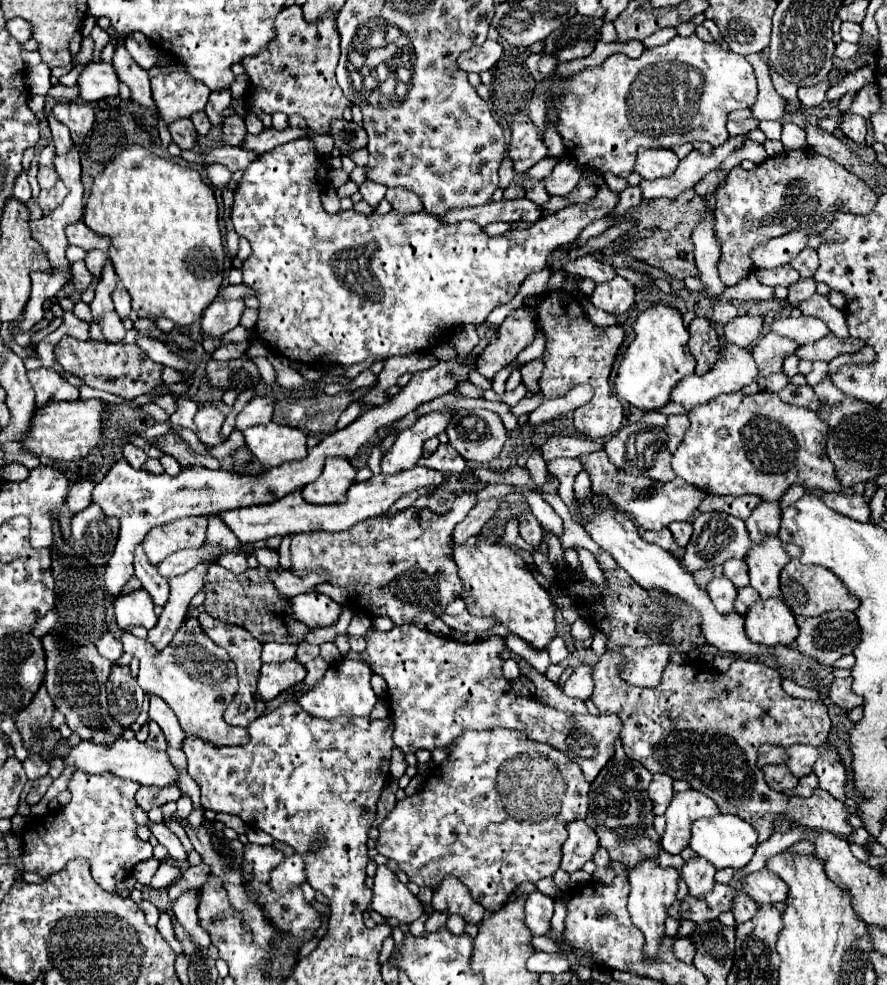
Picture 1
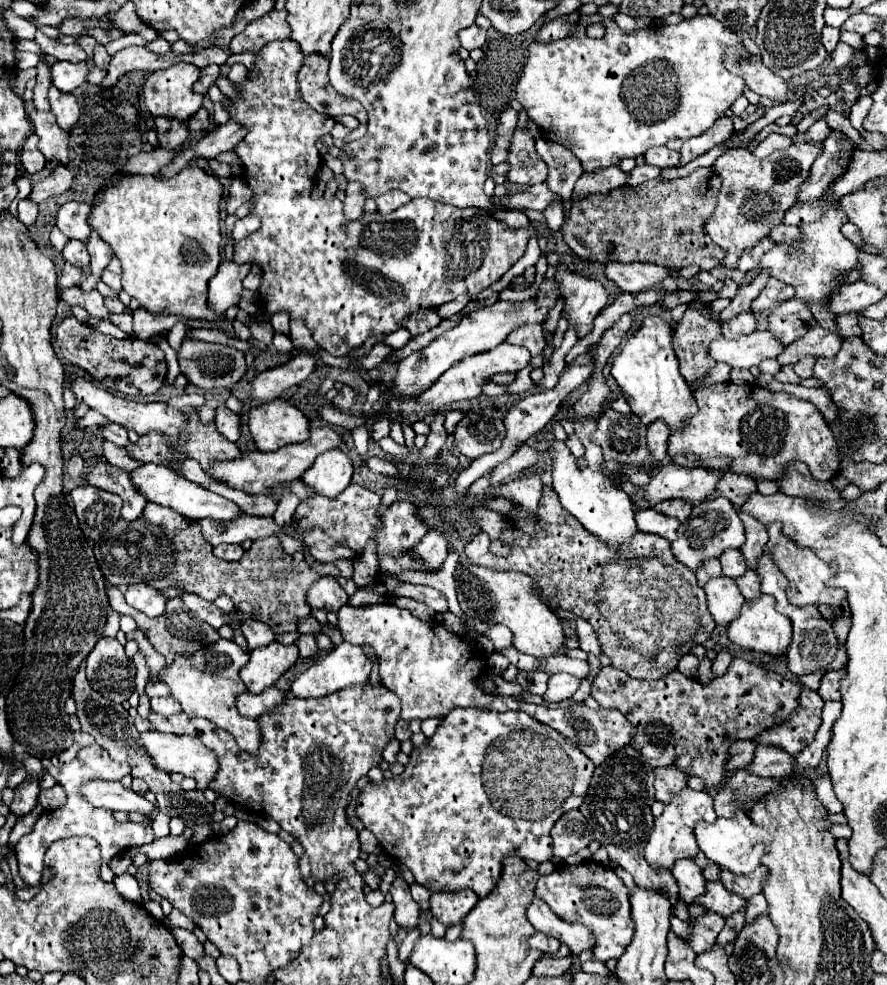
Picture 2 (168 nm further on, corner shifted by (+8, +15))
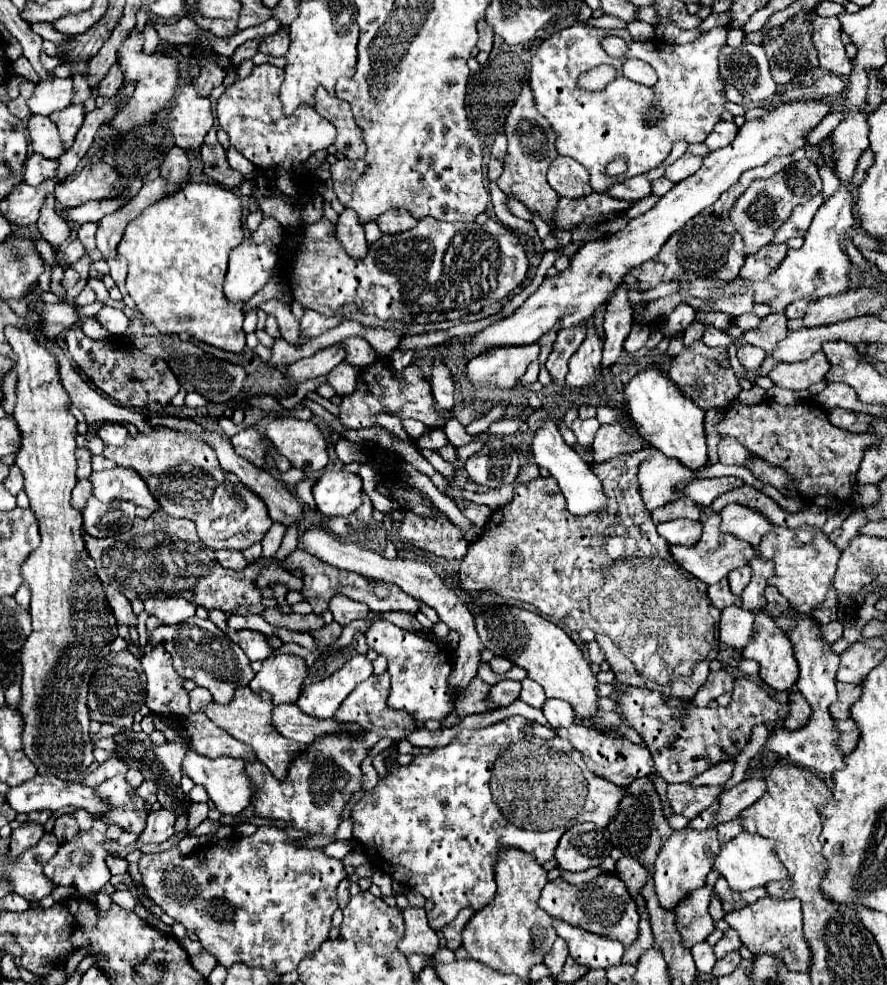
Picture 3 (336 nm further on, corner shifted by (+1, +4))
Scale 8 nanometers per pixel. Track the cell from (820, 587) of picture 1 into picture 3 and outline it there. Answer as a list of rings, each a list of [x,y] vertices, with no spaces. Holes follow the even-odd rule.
[[[817,526],[773,528],[773,532],[761,540],[757,554],[771,558],[775,574],[769,578],[769,586],[775,586],[799,614],[809,614],[825,600],[829,582],[837,570],[837,560],[841,558],[841,550]]]

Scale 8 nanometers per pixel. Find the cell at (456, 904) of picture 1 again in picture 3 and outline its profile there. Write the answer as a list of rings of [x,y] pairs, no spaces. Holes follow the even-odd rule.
[[[463,908],[461,912],[459,912],[459,916],[451,922],[451,924],[447,924],[441,932],[443,932],[443,938],[445,938],[445,946],[449,948],[449,950],[457,950],[459,946],[461,946],[461,930],[465,928],[465,924],[469,922],[469,918],[473,916],[473,910],[471,908]]]

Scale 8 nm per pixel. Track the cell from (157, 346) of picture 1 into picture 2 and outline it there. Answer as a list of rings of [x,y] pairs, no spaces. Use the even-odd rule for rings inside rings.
[[[122,313],[122,315],[112,315],[110,321],[120,327],[128,337],[134,337],[134,327],[132,327],[132,315],[130,313]]]

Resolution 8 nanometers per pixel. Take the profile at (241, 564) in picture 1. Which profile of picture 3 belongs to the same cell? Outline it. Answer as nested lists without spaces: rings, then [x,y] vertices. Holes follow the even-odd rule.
[[[217,550],[215,558],[223,568],[231,568],[231,570],[247,568],[247,560],[243,558],[243,554],[239,550]]]

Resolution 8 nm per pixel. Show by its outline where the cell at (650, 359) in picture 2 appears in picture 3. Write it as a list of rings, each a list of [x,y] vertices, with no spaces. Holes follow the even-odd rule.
[[[647,368],[631,378],[625,388],[627,412],[639,434],[665,456],[677,458],[689,470],[699,470],[707,466],[707,444],[703,432],[703,416],[705,412],[695,406],[693,400],[685,398],[679,388],[657,368]]]

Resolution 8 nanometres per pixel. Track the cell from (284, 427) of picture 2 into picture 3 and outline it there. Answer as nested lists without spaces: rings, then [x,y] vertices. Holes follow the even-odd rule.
[[[271,418],[267,424],[267,438],[275,444],[281,456],[307,476],[323,470],[329,462],[327,442],[311,420]]]

